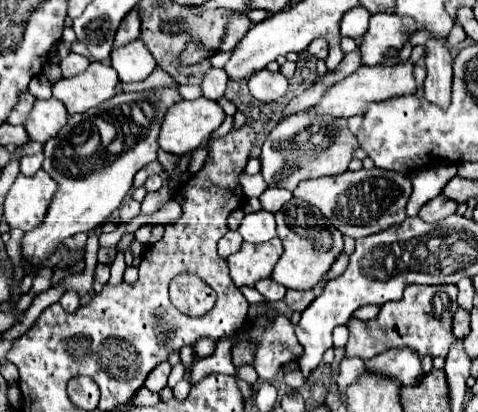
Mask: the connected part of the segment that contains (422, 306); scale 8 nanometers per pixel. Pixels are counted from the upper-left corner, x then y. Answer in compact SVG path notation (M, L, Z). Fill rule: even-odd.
M409 285L409 287L405 287L403 299L385 303L375 319L371 319L371 321L349 319L349 323L347 323L349 341L345 345L345 355L369 359L387 349L409 347L421 359L425 355L447 357L451 345L457 341L457 337L451 331L453 313L457 311L457 307L459 307L459 303L457 303L457 287L455 285L437 285L437 287Z

